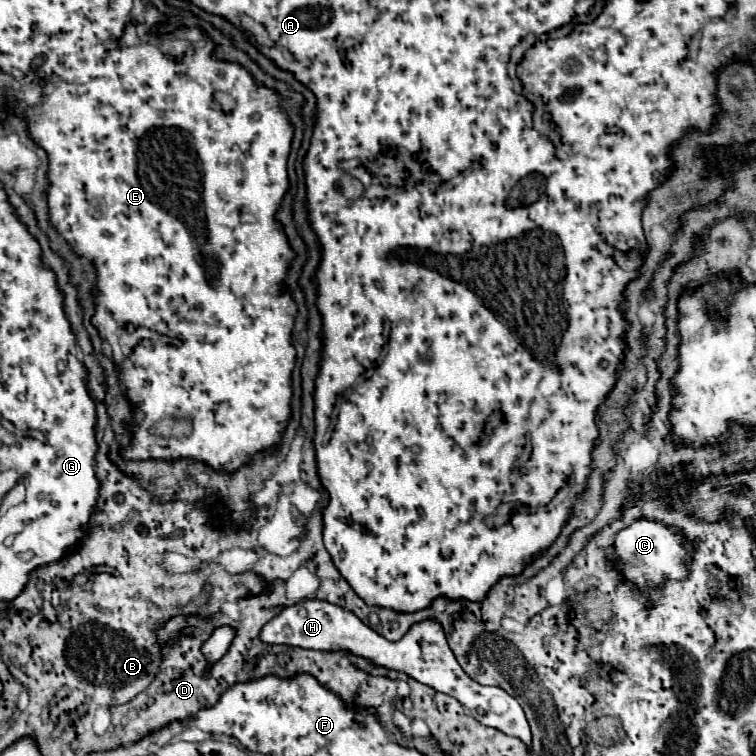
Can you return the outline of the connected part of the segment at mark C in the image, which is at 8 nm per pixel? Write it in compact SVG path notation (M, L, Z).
M636 521L628 529L616 535L616 553L620 557L620 569L626 573L628 579L638 583L640 587L648 589L662 579L682 579L686 577L684 559L688 557L688 549L684 547L684 537L676 529L668 529L660 523L652 521Z

